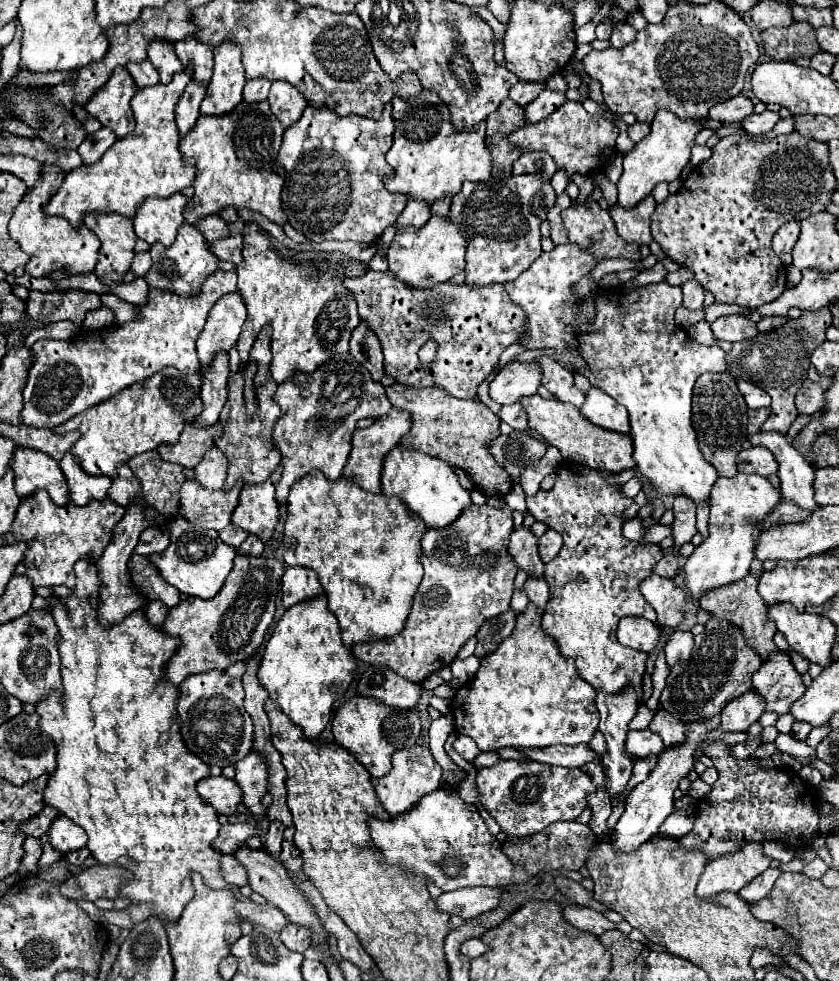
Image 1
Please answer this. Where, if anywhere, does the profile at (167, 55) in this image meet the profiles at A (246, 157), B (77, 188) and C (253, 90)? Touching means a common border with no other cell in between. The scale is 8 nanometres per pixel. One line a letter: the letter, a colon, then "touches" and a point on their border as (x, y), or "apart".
A: apart
B: touches (173, 76)
C: apart

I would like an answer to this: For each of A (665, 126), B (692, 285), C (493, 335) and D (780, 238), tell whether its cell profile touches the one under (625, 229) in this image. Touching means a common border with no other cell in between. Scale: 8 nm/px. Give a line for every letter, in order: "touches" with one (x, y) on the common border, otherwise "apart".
A: touches (636, 205)
B: apart
C: apart
D: apart

